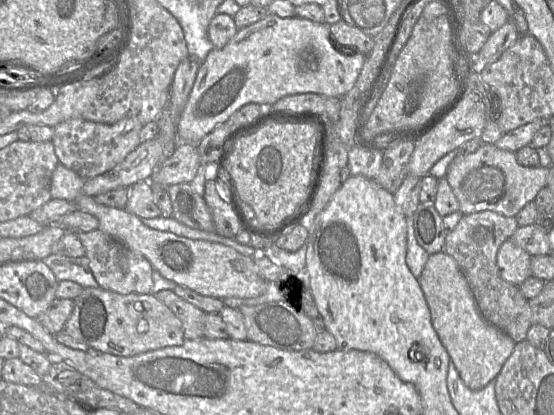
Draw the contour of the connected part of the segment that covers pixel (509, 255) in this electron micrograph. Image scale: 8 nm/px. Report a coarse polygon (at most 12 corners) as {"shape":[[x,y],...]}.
{"shape":[[511,239],[500,246],[501,278],[516,286],[532,276],[531,255]]}

